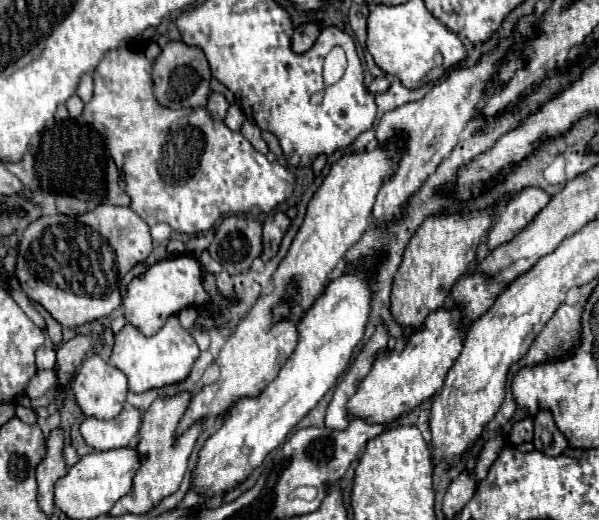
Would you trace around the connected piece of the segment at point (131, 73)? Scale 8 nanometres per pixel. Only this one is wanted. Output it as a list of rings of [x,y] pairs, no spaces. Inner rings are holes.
[[[116,48],[104,54],[94,74],[94,96],[84,106],[82,120],[94,126],[104,136],[107,152],[112,158],[124,160],[120,186],[132,198],[130,208],[146,222],[166,222],[176,232],[198,234],[210,230],[218,220],[238,214],[270,212],[280,202],[288,200],[294,190],[294,174],[280,164],[270,164],[264,154],[240,134],[232,132],[224,122],[212,120],[204,108],[170,110],[156,102],[152,81],[152,62],[144,52]]]

